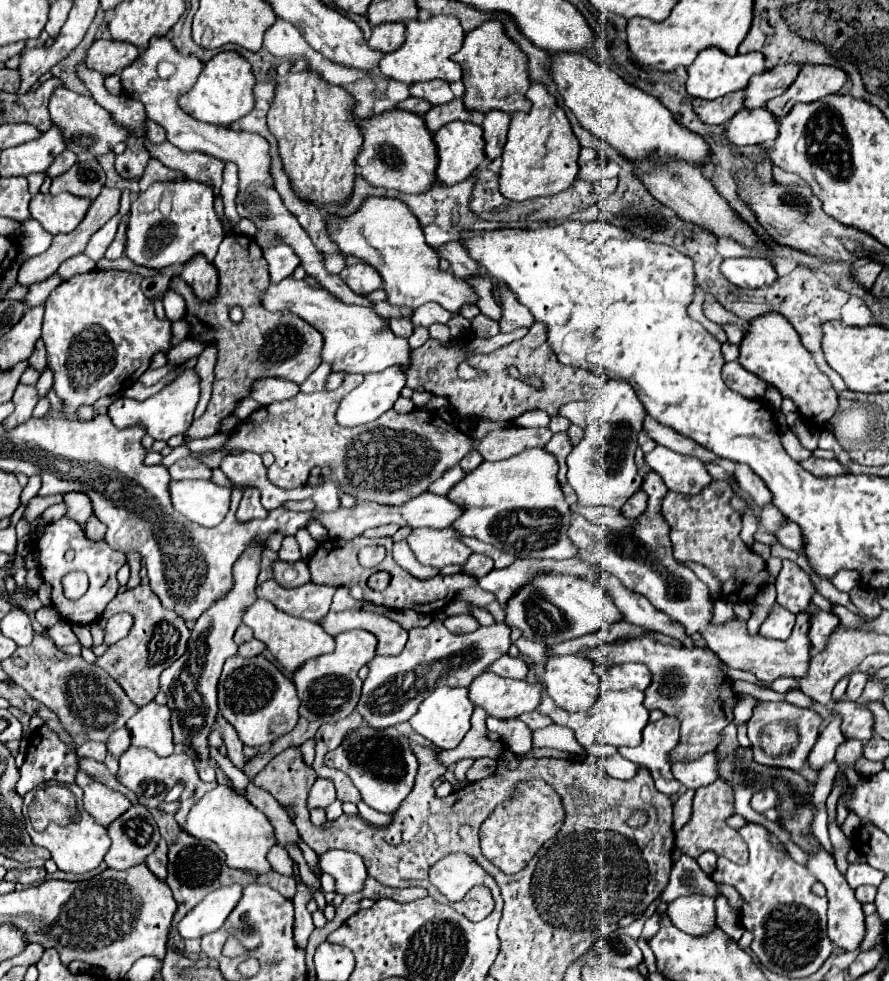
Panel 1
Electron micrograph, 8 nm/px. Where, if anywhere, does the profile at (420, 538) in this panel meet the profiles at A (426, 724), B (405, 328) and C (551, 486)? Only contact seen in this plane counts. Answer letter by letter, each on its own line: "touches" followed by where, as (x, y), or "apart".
A: apart
B: apart
C: touches (457, 531)

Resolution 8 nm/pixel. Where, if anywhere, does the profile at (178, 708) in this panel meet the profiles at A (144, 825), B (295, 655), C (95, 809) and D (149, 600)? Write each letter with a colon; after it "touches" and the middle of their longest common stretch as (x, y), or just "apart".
A: apart
B: touches (245, 608)
C: apart
D: touches (174, 661)

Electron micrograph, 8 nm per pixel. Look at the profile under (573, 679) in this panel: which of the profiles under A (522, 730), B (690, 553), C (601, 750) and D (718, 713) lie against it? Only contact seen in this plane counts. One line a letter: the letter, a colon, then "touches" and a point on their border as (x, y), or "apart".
A: apart
B: apart
C: apart
D: touches (585, 657)

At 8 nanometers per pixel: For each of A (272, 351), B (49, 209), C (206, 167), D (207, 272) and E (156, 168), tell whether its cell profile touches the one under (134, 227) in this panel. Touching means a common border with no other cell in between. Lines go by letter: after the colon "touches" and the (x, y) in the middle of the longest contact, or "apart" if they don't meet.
A: touches (217, 249)
B: apart
C: touches (202, 181)
D: touches (196, 255)
E: touches (161, 180)

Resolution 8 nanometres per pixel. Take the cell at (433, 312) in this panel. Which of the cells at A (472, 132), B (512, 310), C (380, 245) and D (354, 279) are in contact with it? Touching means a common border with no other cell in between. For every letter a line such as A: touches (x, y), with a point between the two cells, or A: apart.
A: apart
B: apart
C: touches (439, 305)
D: apart

